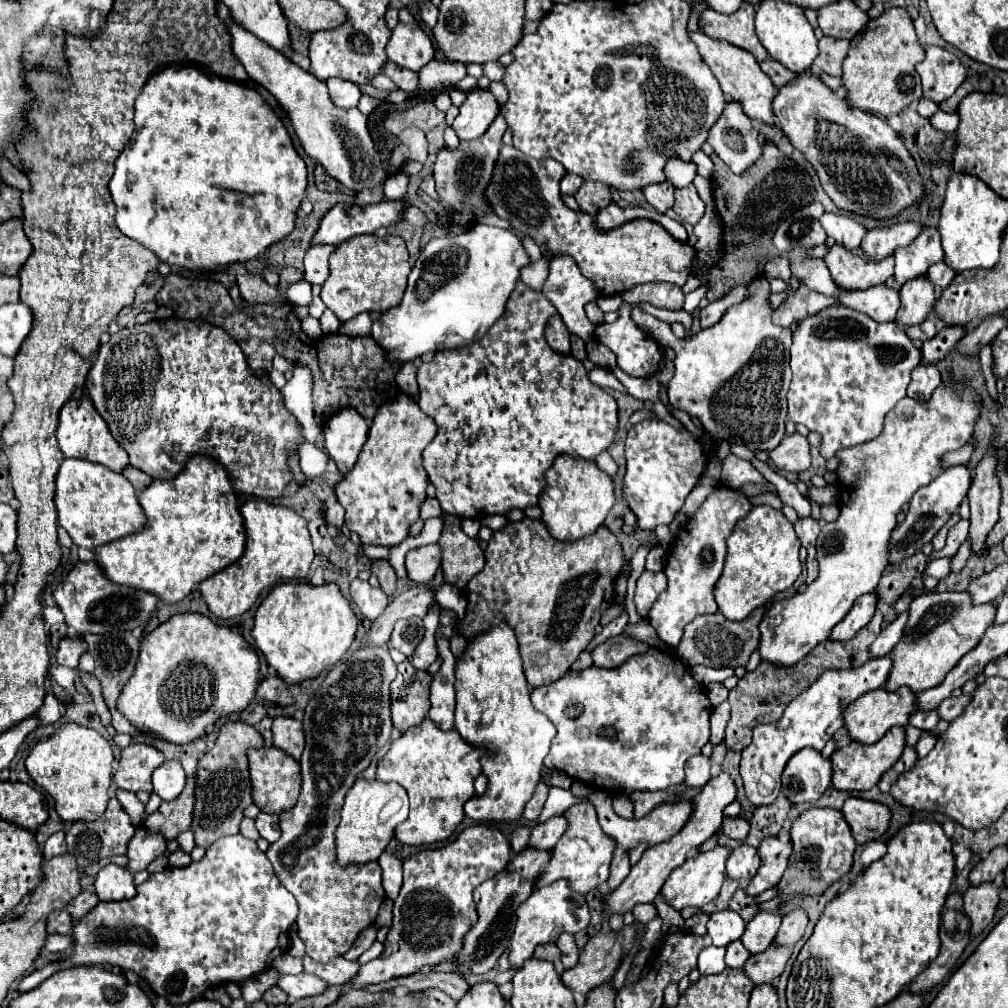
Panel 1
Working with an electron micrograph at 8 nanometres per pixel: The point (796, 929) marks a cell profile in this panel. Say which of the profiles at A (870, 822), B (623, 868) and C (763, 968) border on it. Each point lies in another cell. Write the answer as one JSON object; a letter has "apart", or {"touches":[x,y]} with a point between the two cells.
{"A":"apart","B":"apart","C":{"touches":[782,944]}}

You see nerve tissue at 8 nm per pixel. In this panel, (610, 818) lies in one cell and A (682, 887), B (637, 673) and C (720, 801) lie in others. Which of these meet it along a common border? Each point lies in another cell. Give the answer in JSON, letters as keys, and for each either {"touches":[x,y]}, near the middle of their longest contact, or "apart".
{"A":"apart","B":{"touches":[605,791]},"C":{"touches":[678,831]}}

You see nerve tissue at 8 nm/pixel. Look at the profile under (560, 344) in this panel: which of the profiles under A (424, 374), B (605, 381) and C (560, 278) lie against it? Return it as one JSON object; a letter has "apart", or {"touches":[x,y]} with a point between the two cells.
{"A":{"touches":[548,343]},"B":"apart","C":{"touches":[564,323]}}

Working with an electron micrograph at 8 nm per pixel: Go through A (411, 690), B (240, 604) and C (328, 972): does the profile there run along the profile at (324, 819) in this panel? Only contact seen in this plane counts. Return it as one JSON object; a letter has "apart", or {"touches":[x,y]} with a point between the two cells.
{"A":{"touches":[390,696]},"B":"apart","C":{"touches":[322,962]}}

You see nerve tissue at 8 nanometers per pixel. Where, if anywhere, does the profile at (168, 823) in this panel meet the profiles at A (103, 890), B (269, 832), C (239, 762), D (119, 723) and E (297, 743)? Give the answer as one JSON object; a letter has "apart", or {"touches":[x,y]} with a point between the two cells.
{"A":"apart","B":"apart","C":{"touches":[194,800]},"D":"apart","E":"apart"}

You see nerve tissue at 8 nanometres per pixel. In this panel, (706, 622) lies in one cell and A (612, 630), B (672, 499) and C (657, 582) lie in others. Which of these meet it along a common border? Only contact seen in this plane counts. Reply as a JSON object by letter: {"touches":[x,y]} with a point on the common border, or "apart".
{"A":"apart","B":"apart","C":"apart"}

